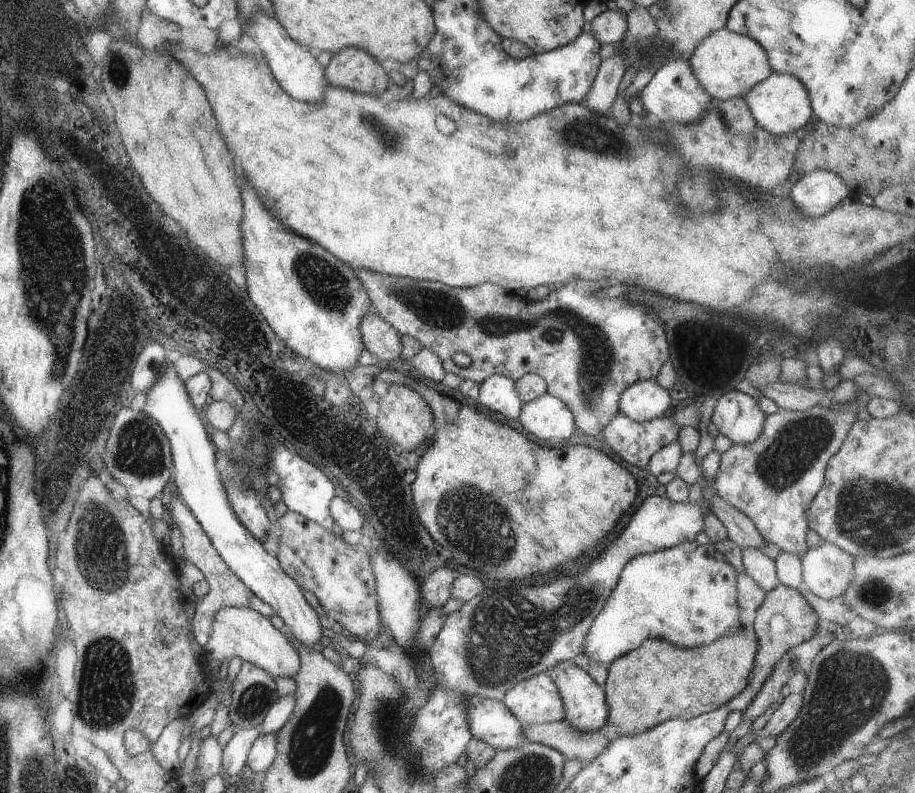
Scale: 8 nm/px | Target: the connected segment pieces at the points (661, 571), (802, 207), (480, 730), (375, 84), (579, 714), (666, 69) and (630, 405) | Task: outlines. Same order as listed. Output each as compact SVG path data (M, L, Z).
M695 540L677 543L675 546L641 553L631 557L619 573L615 586L606 598L599 614L593 619L584 638L584 652L590 663L613 662L622 654L637 648L647 637L663 638L675 646L691 648L709 644L719 637L733 634L741 627L736 601L737 563L724 557L711 543L696 544Z
M819 169L799 177L788 195L802 215L814 217L829 212L850 190L837 173Z
M473 697L465 716L472 737L494 749L514 749L526 742L523 725L501 701Z
M355 47L335 51L324 67L324 77L332 87L364 95L386 95L390 84L381 63Z
M561 661L550 666L552 681L557 687L559 696L563 701L564 716L561 721L569 723L578 731L594 731L606 724L607 705L605 704L604 692L601 686L597 685L593 678L589 676L586 668L577 666L569 661Z
M681 57L659 66L649 82L637 93L637 98L647 114L657 116L664 126L697 121L708 109L712 99L693 76L688 58Z
M641 379L626 386L620 394L618 412L642 423L663 415L670 402L667 390L657 385L655 380Z

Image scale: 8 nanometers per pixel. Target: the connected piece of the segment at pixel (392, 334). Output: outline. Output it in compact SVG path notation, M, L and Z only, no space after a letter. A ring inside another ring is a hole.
M376 311L365 313L360 318L359 330L364 350L385 362L402 358L400 335Z

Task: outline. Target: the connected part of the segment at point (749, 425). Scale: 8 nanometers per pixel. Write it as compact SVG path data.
M734 389L715 401L710 422L731 443L743 444L753 442L758 437L764 418L755 399Z

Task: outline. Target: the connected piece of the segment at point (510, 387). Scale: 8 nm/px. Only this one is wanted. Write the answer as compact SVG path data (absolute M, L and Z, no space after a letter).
M497 373L488 376L478 385L477 403L511 420L518 417L522 405L514 381Z

